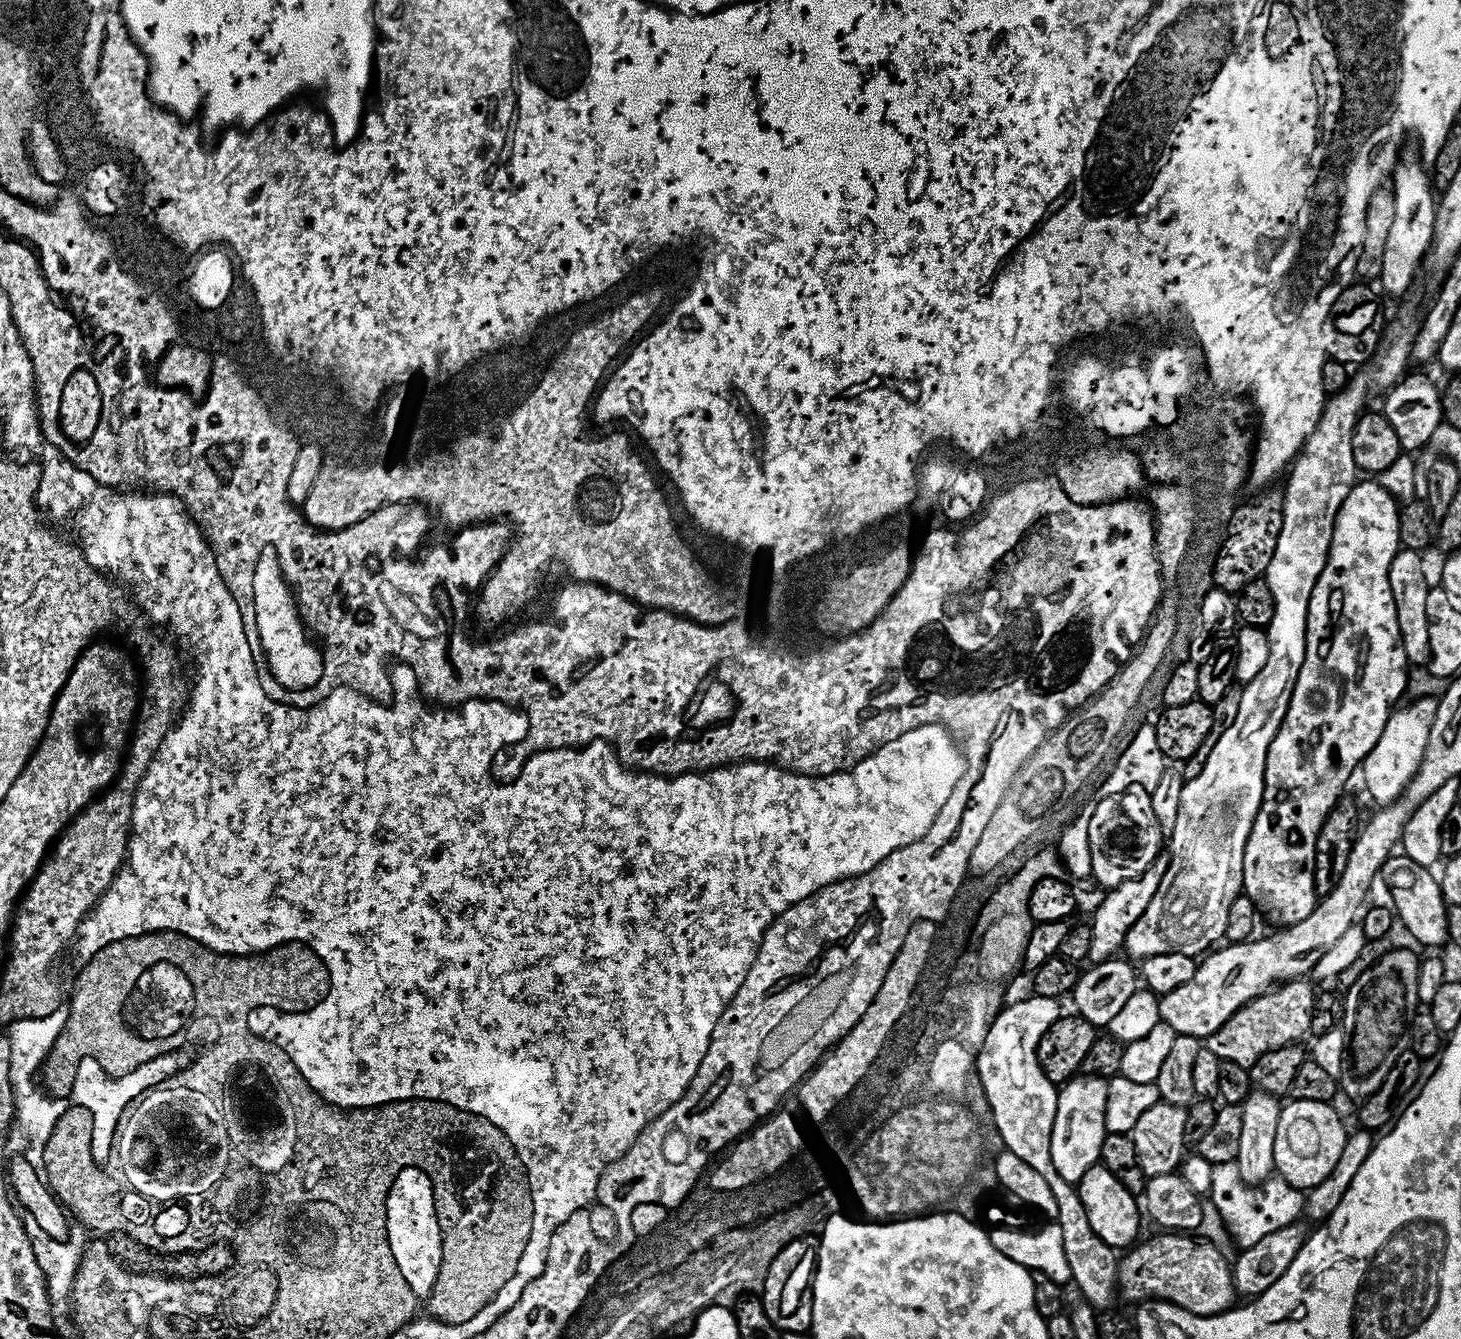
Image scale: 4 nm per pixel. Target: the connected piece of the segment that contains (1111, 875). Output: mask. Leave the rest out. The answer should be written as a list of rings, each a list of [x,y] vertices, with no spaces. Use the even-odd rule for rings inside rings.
[[[1138,787],[1096,800],[1096,809],[1088,816],[1088,853],[1092,863],[1090,876],[1104,890],[1130,882],[1130,878],[1138,878],[1138,874],[1145,872],[1161,855],[1166,833],[1160,826],[1160,816],[1152,800],[1153,793]]]

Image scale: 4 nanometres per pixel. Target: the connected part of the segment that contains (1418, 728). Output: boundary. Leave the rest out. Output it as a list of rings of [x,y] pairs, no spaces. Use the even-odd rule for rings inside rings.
[[[1396,710],[1388,717],[1382,738],[1378,738],[1374,750],[1370,750],[1362,765],[1364,784],[1380,806],[1388,806],[1391,800],[1399,801],[1403,797],[1405,786],[1416,777],[1416,771],[1424,762],[1428,730],[1429,725],[1425,721],[1423,724],[1412,712]]]

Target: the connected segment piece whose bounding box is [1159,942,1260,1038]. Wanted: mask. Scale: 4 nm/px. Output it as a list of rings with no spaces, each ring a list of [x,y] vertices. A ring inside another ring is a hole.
[[[1248,942],[1243,944],[1225,943],[1225,948],[1220,948],[1217,952],[1212,952],[1203,961],[1196,965],[1196,973],[1184,985],[1178,986],[1174,990],[1163,993],[1159,997],[1160,1018],[1163,1023],[1169,1024],[1177,1036],[1195,1036],[1197,1038],[1207,1038],[1226,1022],[1236,1011],[1249,1004],[1254,998],[1260,996],[1260,992],[1252,992],[1252,956],[1248,956]]]

